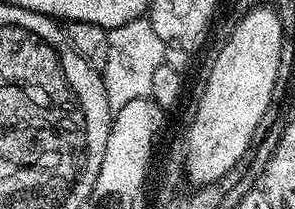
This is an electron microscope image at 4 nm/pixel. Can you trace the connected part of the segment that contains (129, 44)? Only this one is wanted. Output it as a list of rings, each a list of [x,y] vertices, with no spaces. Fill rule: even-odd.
[[[142,16],[109,31],[107,60],[103,67],[107,104],[110,111],[116,112],[130,100],[149,97],[151,80],[155,77],[155,68],[164,63],[164,52],[167,44],[159,40],[155,28],[151,28],[148,17]]]

